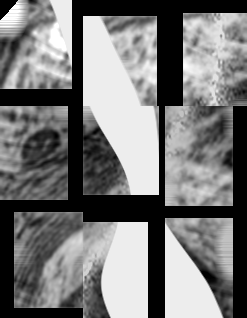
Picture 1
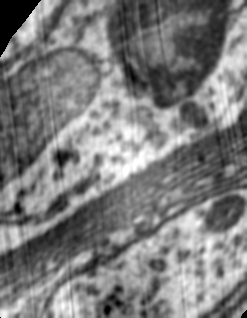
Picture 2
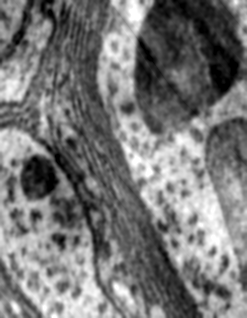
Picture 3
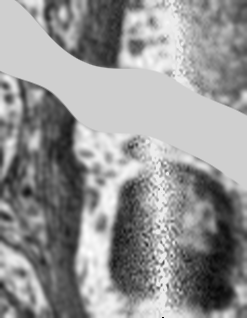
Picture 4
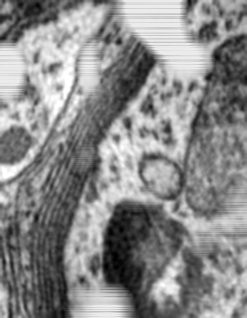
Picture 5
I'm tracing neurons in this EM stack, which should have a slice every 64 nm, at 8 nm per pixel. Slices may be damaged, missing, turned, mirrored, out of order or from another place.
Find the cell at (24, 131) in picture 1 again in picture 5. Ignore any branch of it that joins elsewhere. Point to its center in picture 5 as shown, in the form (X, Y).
(32, 91)

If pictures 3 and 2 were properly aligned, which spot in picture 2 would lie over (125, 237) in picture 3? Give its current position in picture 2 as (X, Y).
(113, 223)

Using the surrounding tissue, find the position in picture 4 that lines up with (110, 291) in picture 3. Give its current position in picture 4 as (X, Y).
(59, 11)

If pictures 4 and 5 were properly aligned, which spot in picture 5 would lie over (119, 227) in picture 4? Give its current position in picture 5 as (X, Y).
(110, 238)

